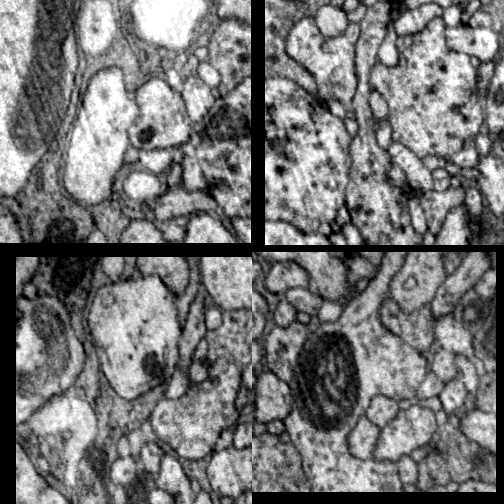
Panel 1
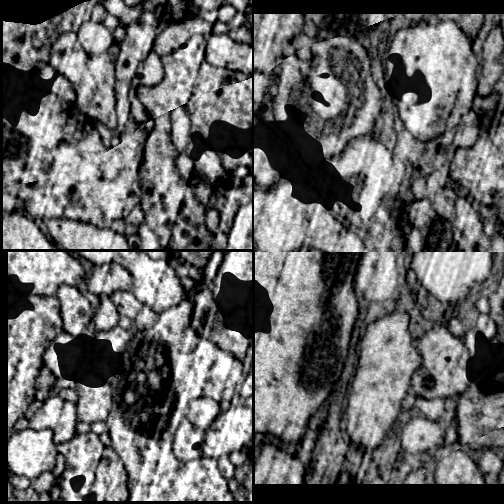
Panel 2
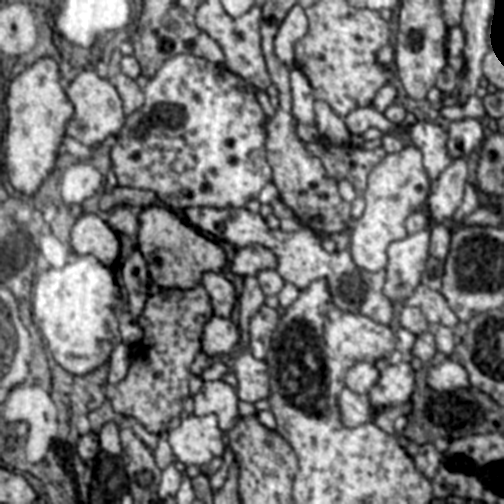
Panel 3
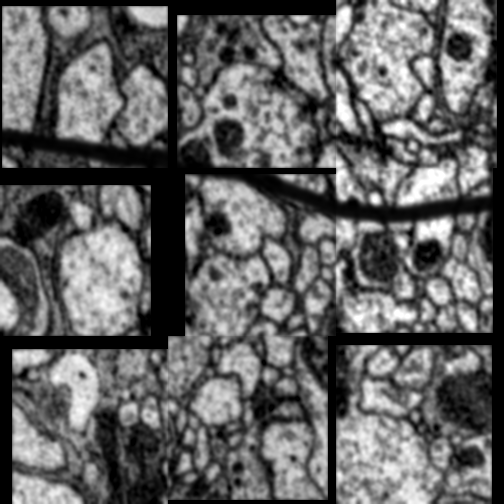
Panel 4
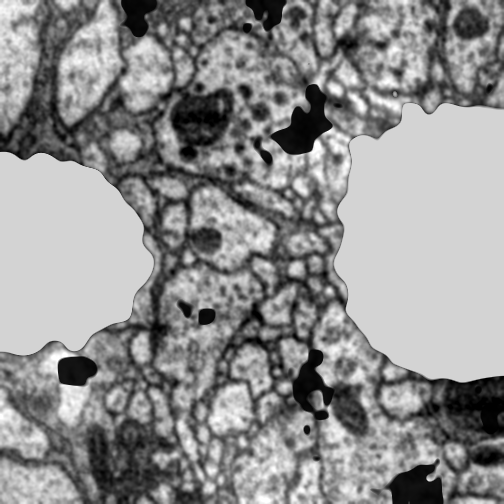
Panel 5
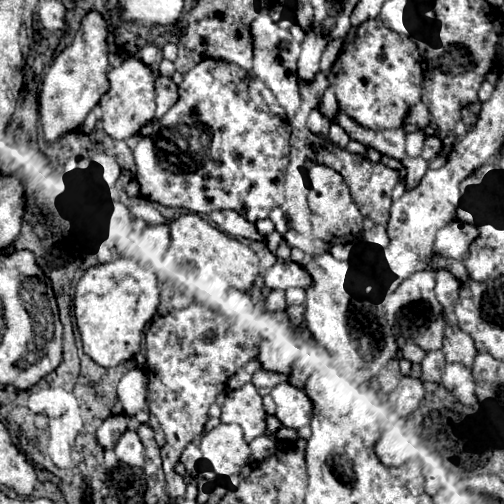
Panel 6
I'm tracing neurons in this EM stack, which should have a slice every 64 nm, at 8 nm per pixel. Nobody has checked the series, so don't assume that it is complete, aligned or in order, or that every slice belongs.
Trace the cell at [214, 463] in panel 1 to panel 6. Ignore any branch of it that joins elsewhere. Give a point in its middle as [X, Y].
[224, 450]

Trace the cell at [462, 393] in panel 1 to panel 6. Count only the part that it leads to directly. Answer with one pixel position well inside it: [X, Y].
[434, 364]

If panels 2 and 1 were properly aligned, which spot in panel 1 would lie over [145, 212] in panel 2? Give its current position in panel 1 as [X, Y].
[350, 216]

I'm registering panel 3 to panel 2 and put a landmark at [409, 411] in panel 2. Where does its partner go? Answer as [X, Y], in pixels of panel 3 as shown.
[67, 162]

